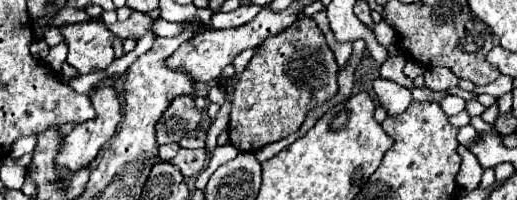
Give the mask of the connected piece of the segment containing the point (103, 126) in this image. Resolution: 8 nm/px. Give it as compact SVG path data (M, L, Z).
M99 88L91 94L91 102L93 102L93 108L97 110L97 120L89 120L87 124L79 124L73 128L73 132L69 136L65 136L61 148L55 156L55 168L57 170L67 168L69 172L77 172L81 168L91 166L91 162L95 160L95 156L103 148L103 144L115 134L117 124L121 120L121 104L119 104L117 90L115 88Z

